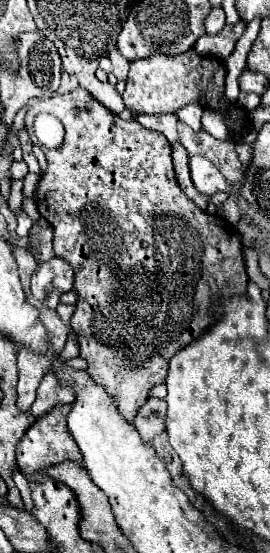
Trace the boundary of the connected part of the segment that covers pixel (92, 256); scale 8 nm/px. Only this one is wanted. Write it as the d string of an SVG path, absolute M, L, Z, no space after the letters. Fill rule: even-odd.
M76 88L68 94L58 94L46 100L36 102L24 118L26 130L32 138L32 142L36 144L36 136L34 136L34 118L42 112L54 114L66 128L66 136L64 142L58 150L48 150L44 146L42 152L46 154L48 160L48 170L42 174L42 180L38 182L38 190L36 190L36 206L38 212L52 224L54 228L54 252L60 258L66 258L72 268L74 268L74 290L78 292L78 302L76 302L76 312L70 318L72 330L78 334L78 342L80 342L80 356L88 360L88 368L86 372L90 372L90 376L94 376L94 380L98 384L104 384L104 388L108 388L108 392L116 398L116 404L120 408L120 412L124 412L126 420L134 420L136 412L140 410L140 406L144 404L144 400L148 400L148 392L152 386L156 384L164 384L166 382L166 372L168 372L168 360L170 356L174 356L176 350L184 348L186 344L190 344L196 336L200 336L202 332L206 332L208 326L212 326L216 322L214 312L210 310L212 302L218 296L240 296L246 292L246 284L248 284L248 276L244 270L244 260L242 260L242 240L240 234L236 232L236 228L226 222L224 218L216 216L216 214L208 214L202 212L178 186L176 174L174 174L174 166L172 166L172 146L166 140L164 134L160 132L152 132L142 128L136 120L122 120L120 116L108 112L100 102L94 100L94 96L90 96L84 88Z

